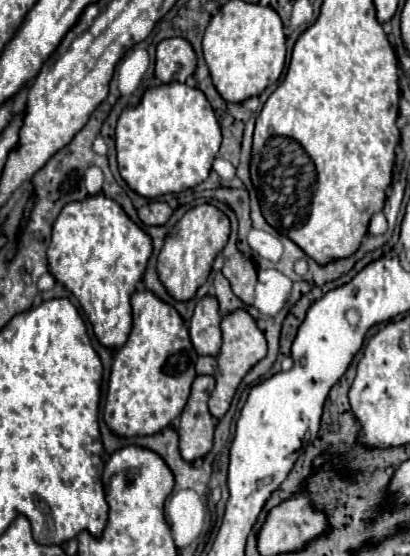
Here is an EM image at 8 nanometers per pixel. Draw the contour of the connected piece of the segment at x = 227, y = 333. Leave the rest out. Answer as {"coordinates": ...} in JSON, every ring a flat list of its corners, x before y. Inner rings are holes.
{"coordinates":[[236,310,236,312,226,314,222,318,222,348,220,348,218,358,216,358,218,360,218,372,214,376,216,378,216,388,214,388,214,392,208,400,208,408,210,408,210,414,214,418,222,418,228,412,238,384,242,382,246,372,254,364,258,364,264,356,266,356,266,338,258,330,254,318,246,310]]}

